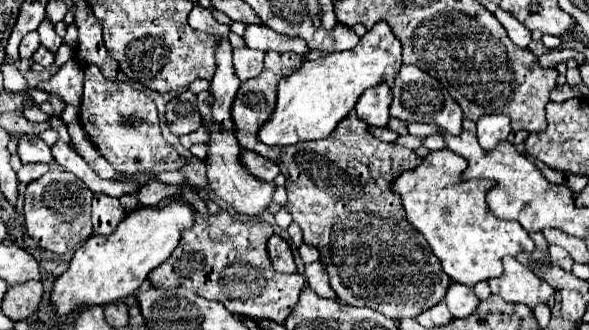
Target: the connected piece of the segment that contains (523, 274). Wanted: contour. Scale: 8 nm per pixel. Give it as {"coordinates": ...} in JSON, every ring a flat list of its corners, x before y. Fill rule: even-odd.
{"coordinates":[[515,258,503,260,503,274,499,278,487,280,491,292,501,296,505,302,523,302,535,306,537,302,547,302,555,292,547,282,539,280,529,272,527,266,519,264]]}

